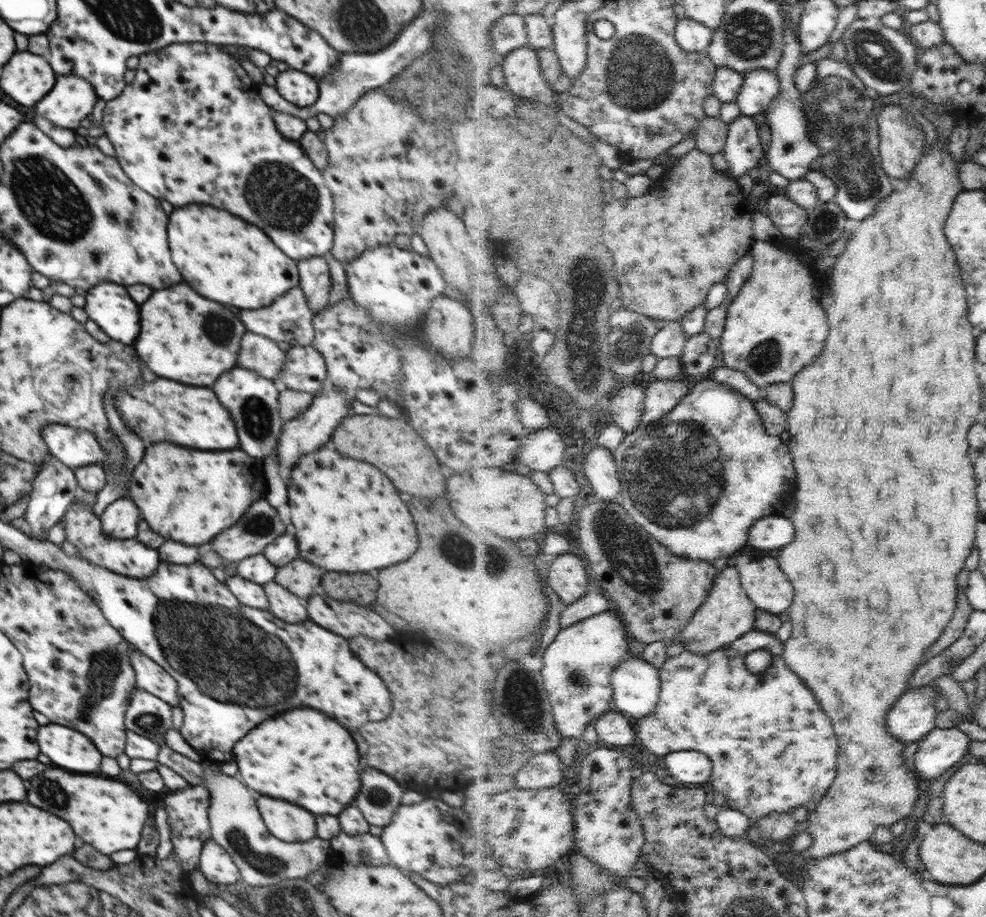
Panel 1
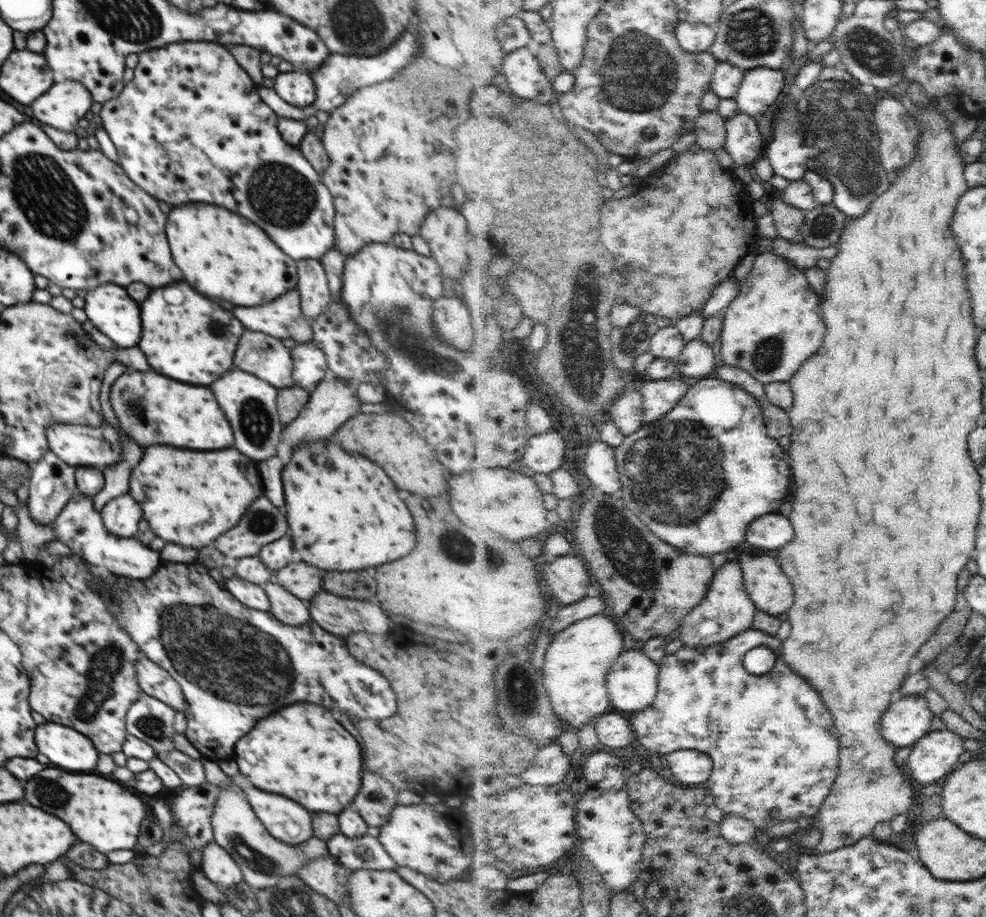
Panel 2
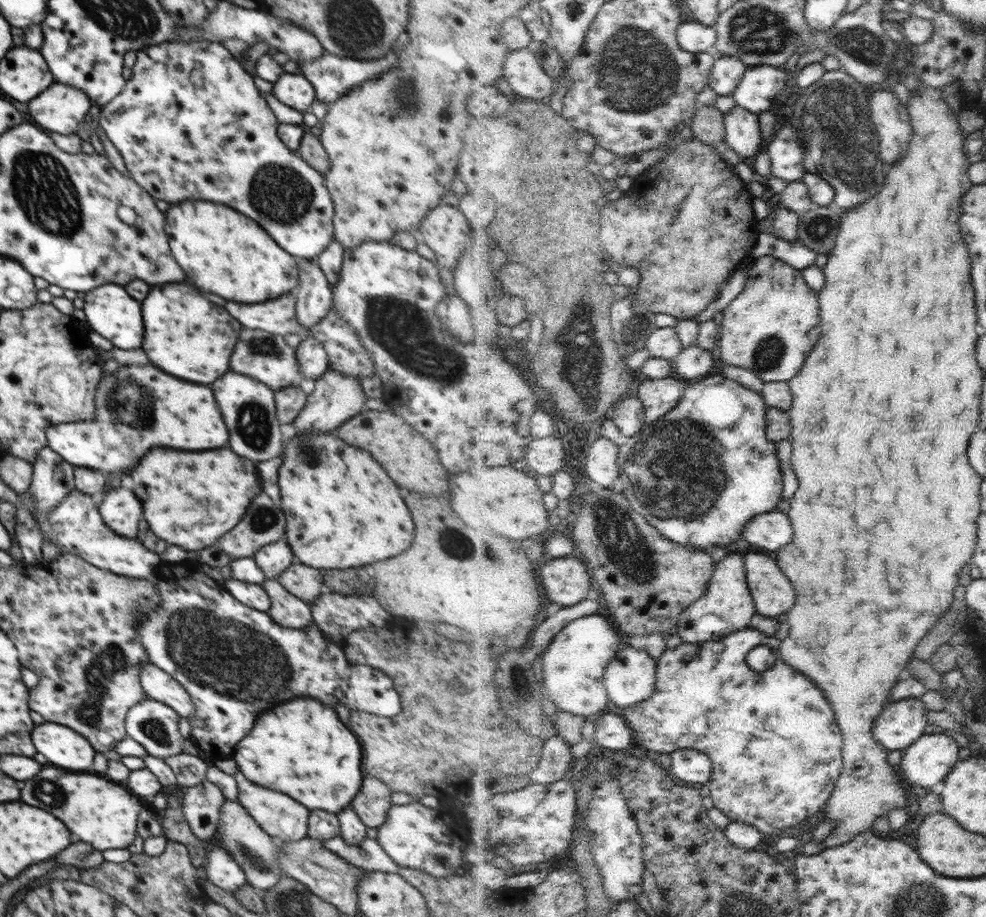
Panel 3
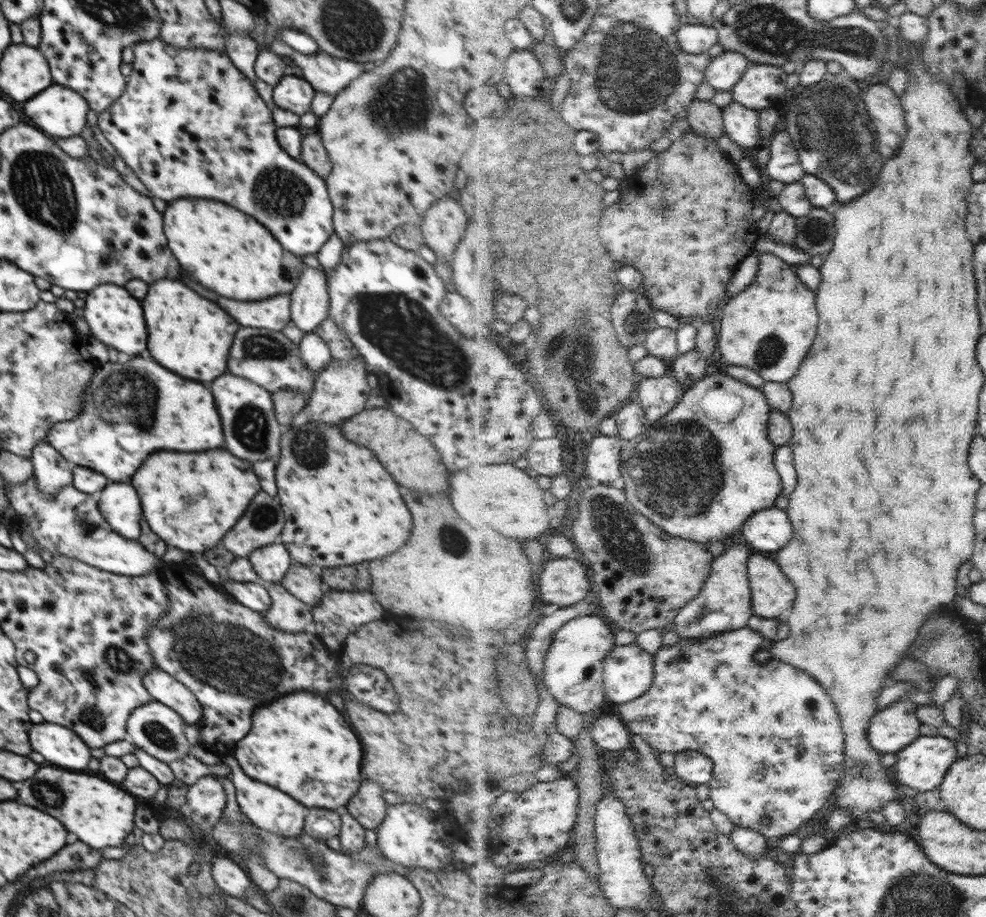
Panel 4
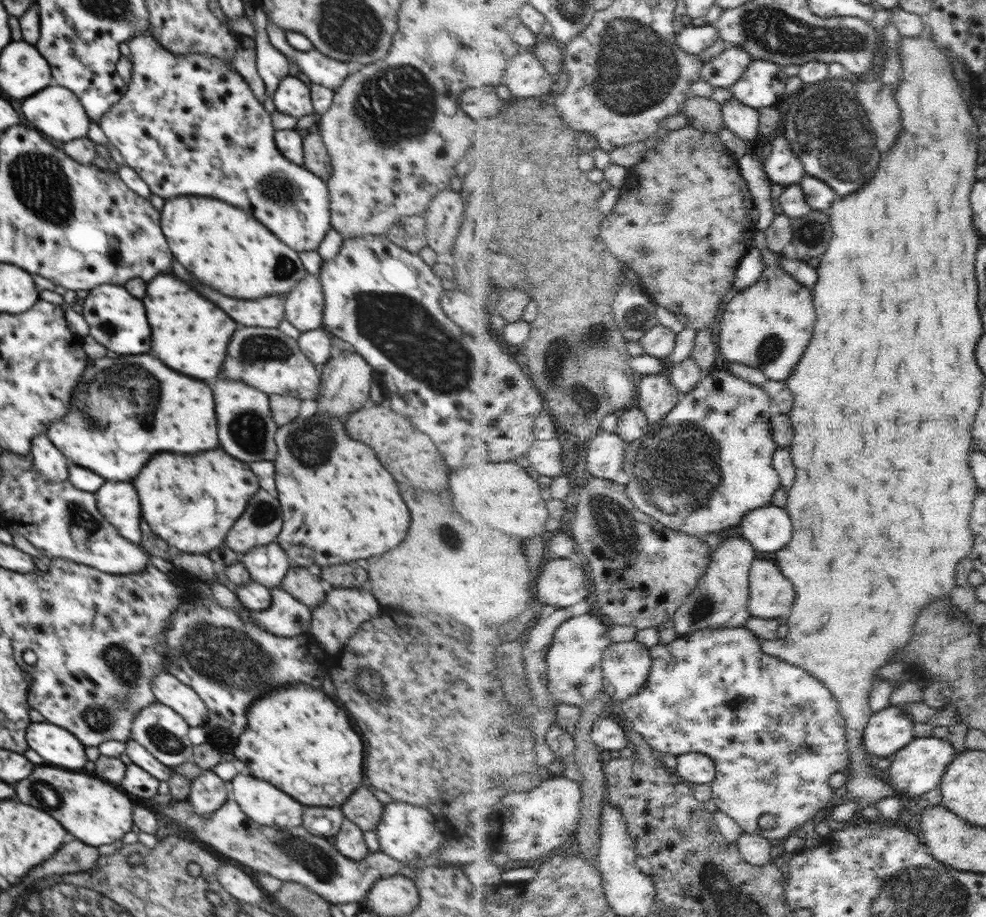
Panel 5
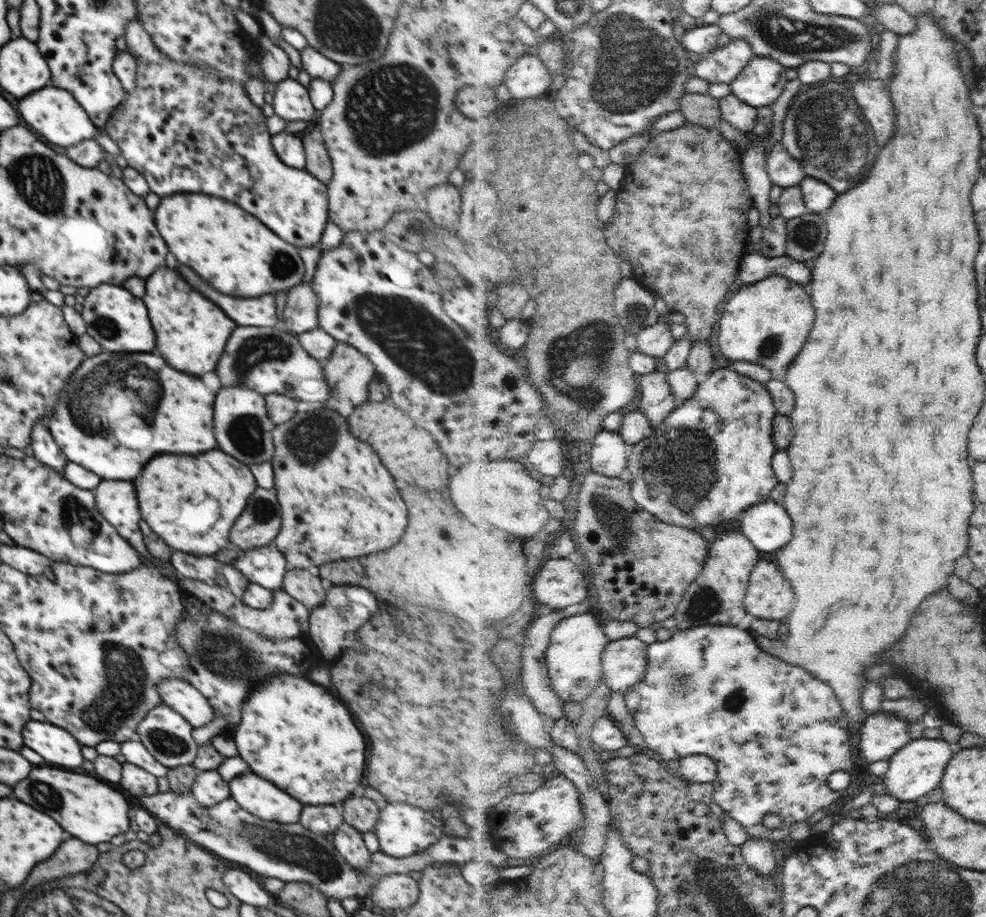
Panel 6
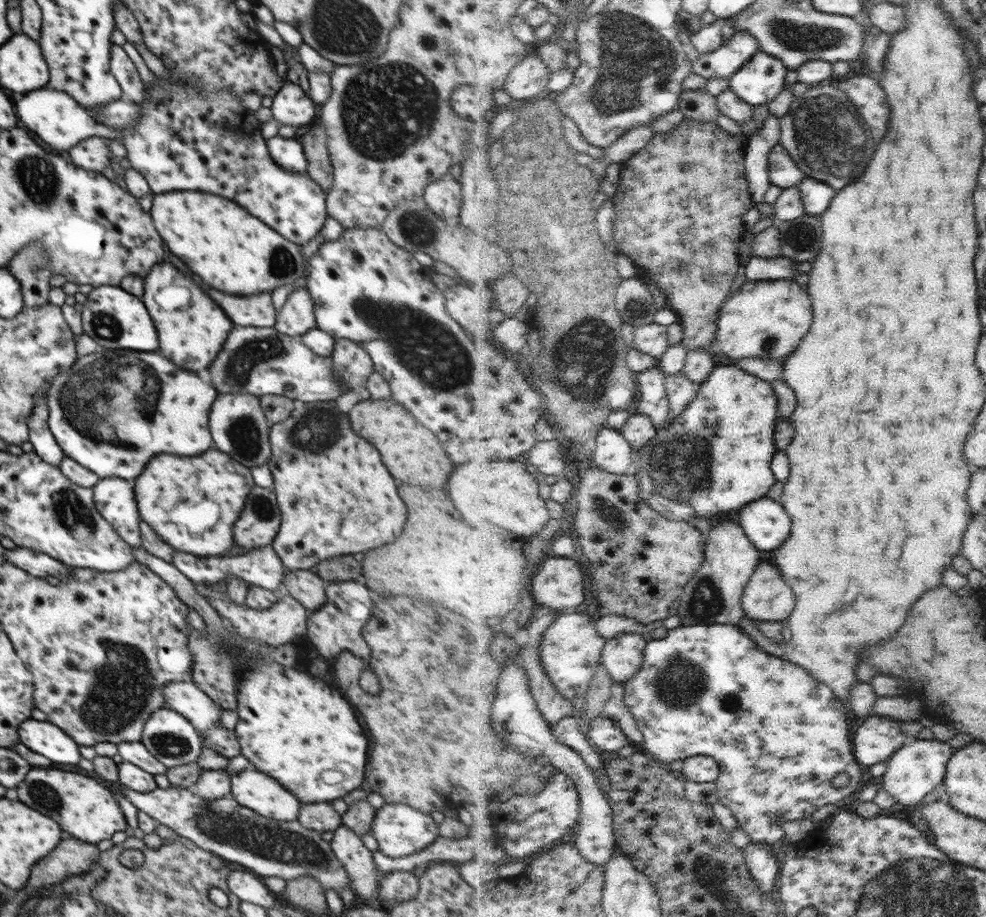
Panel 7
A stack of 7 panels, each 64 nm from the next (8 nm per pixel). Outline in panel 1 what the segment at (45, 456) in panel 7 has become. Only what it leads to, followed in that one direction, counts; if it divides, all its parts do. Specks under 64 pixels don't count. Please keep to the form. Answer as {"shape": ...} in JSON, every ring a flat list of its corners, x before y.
{"shape":[[49,455,44,461,41,471,36,475,32,483,32,490,29,492,27,509,24,513,24,520,29,524,29,530,33,536,43,538,47,532,58,523,67,513,73,500,76,498,80,486,77,483,75,472,68,468,62,461]]}

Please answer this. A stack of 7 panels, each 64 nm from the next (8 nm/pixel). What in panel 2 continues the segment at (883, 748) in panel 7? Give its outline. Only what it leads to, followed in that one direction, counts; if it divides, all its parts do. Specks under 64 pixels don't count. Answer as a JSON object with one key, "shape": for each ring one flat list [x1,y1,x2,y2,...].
{"shape":[[932,694,898,696,893,701,889,711,883,718,883,733,891,744,896,745,898,748,913,747,932,728,930,726,932,712,930,712,931,708,928,704,929,695]]}

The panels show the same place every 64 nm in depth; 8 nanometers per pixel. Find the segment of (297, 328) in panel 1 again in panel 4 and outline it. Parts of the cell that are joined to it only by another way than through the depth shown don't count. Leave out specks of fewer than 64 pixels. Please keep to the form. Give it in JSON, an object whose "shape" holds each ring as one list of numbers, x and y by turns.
{"shape":[[288,294,276,295,260,302,238,302,218,298,220,308,236,318,238,324,248,328,282,331,291,322,291,298]]}

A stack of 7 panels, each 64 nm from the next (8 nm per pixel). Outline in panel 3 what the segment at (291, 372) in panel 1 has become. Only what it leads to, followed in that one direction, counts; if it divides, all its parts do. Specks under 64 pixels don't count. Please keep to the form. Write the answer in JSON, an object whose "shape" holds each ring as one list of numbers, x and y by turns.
{"shape":[[311,335,295,348,295,355,303,378,316,380,330,369,326,349]]}

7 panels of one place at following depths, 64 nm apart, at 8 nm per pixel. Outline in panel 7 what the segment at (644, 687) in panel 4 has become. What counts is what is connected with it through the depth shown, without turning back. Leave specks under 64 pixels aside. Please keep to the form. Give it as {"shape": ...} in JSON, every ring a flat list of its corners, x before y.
{"shape":[[624,633,608,639,603,663,614,676,615,682,626,684,643,669,649,642,644,635,637,633]]}

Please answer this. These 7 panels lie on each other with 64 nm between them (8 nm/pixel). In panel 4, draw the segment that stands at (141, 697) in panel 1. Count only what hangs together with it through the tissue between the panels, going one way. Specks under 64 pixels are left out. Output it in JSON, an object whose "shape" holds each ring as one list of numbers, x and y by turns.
{"shape":[[152,700,130,713,126,730,129,734,128,739,136,746,148,753,150,757,169,764,172,760,178,760,178,758,191,754,192,746,184,735,185,723,173,708]]}

